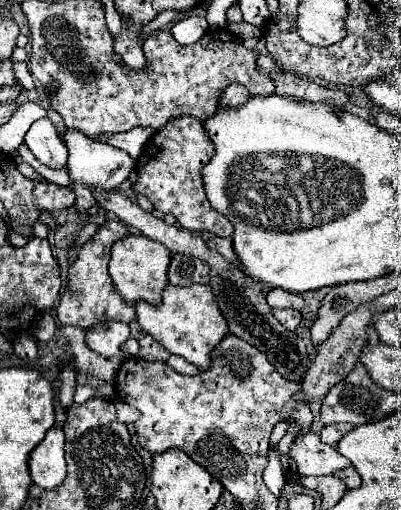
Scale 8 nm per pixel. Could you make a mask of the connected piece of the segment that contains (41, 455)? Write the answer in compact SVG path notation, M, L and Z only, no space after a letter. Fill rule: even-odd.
M51 427L45 439L33 449L29 457L29 471L35 485L43 489L59 487L67 477L67 463L63 457L63 431L61 427Z

